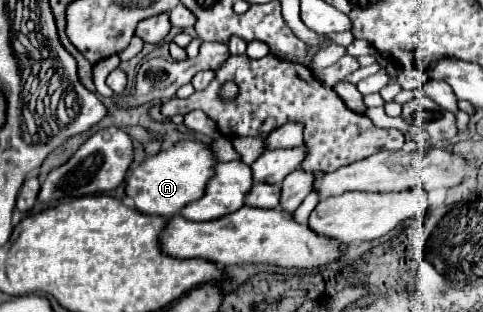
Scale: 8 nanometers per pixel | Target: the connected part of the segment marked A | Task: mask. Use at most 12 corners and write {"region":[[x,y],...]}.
{"region":[[177,142],[127,176],[141,214],[169,218],[203,196],[215,160]]}

